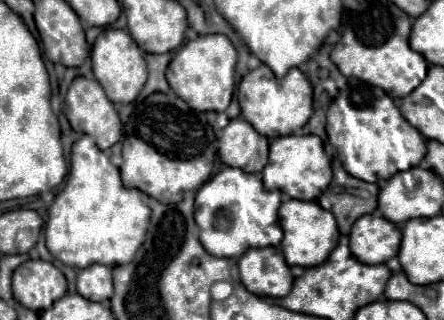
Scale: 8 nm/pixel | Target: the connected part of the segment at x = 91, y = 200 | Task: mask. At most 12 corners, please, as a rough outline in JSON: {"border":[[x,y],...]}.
{"border":[[93,137],[45,225],[49,253],[125,265],[151,209]]}

